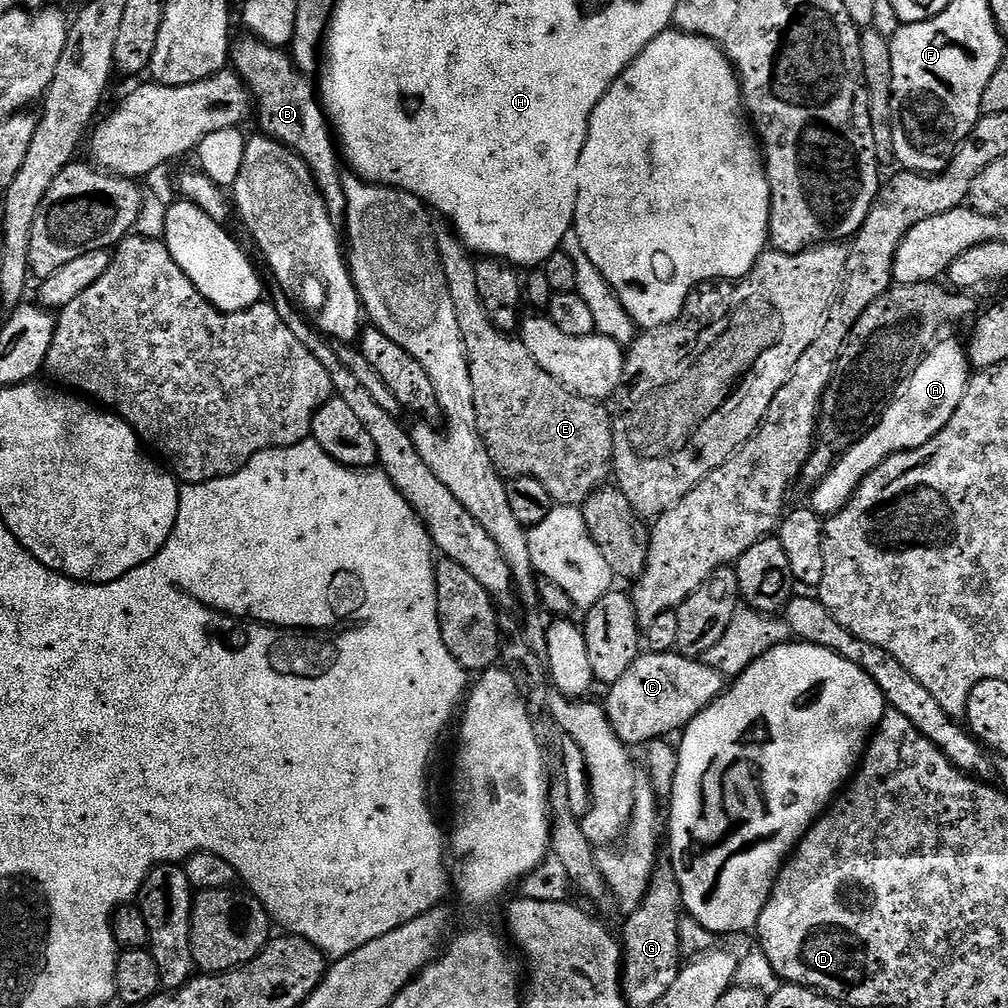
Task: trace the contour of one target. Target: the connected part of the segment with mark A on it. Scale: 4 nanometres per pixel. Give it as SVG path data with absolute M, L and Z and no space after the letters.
M944 340L932 345L924 353L924 360L914 370L914 374L904 385L902 391L881 414L874 427L859 442L849 448L836 465L826 474L824 481L817 488L811 489L810 507L821 518L833 516L848 505L849 500L858 490L858 486L886 458L899 452L909 452L918 446L926 446L958 410L962 394L970 379L970 365L965 345L956 340Z

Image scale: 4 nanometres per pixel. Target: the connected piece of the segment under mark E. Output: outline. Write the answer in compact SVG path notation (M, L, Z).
M437 227L434 235L436 237L436 249L438 250L438 258L442 262L442 270L446 274L446 286L450 286L450 298L454 302L454 315L458 318L458 330L462 334L462 342L464 343L464 353L468 359L470 366L470 382L474 386L474 410L476 411L476 431L480 434L486 450L490 454L490 458L494 462L497 472L505 477L525 476L526 478L534 478L538 482L542 482L542 486L546 486L546 490L550 494L550 498L560 506L583 506L588 497L588 493L595 487L601 487L604 480L596 476L596 472L600 472L606 468L606 426L611 425L613 413L604 409L605 405L598 400L587 400L581 396L574 395L570 390L566 390L557 380L550 378L550 374L546 374L546 370L542 370L538 366L538 362L534 362L534 358L530 358L530 350L526 350L519 338L513 338L507 332L500 332L490 322L490 318L486 318L486 310L482 306L482 298L478 294L478 285L474 270L476 269L476 260L473 253L469 252L464 241L456 235L451 227Z

